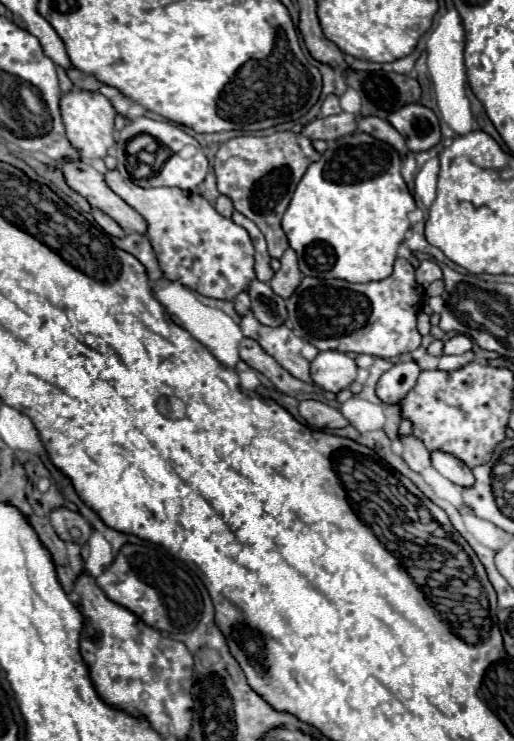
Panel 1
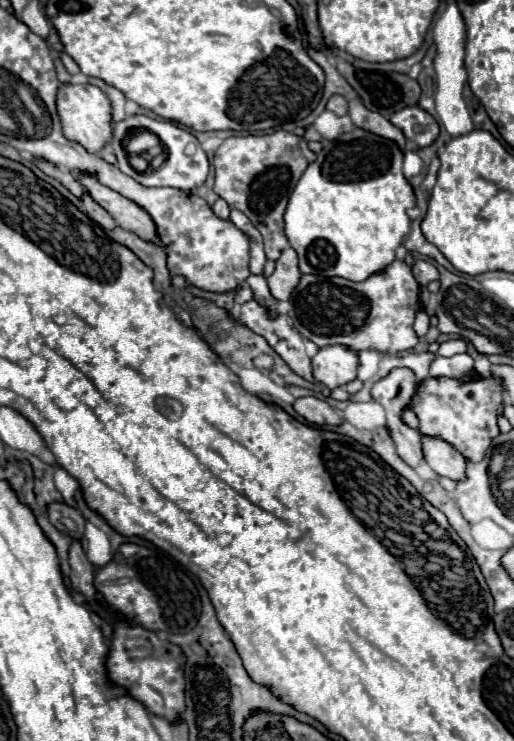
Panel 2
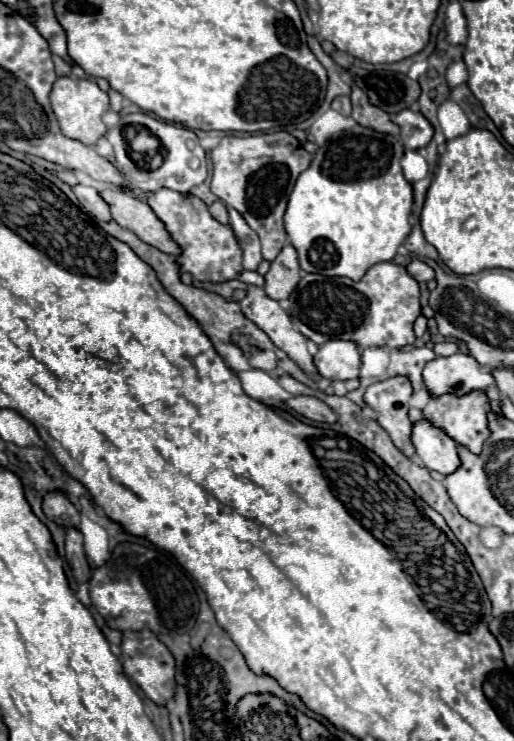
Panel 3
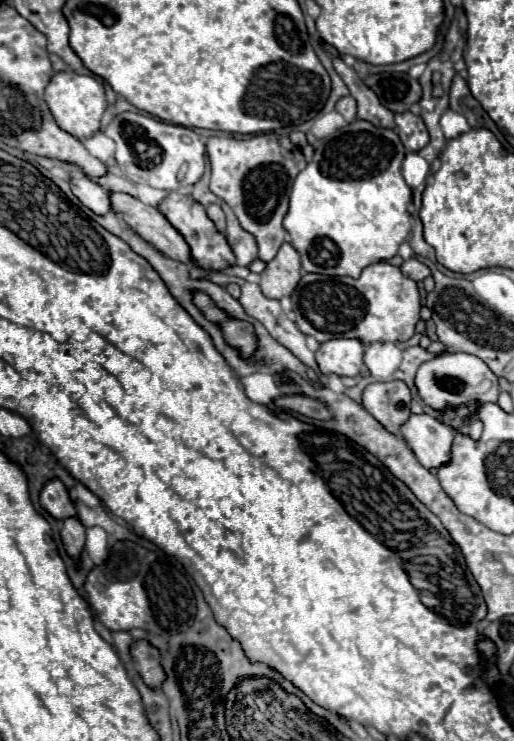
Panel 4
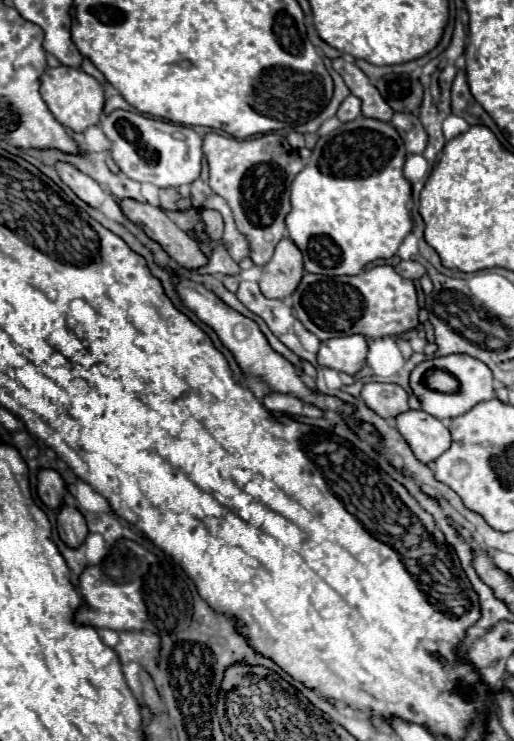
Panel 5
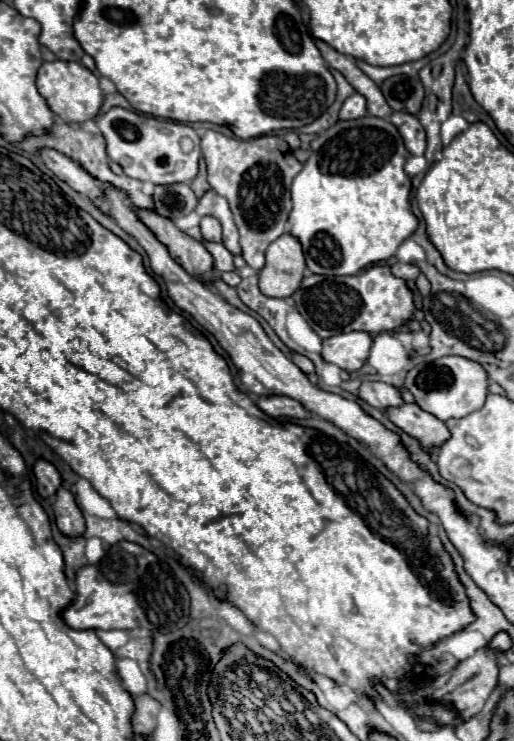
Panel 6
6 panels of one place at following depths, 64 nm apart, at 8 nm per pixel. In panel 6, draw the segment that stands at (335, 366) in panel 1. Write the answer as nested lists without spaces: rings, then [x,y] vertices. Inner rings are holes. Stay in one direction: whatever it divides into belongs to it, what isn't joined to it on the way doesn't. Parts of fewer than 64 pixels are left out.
[[[348,332],[326,338],[322,344],[322,358],[326,362],[332,362],[348,372],[354,372],[360,370],[366,362],[372,346],[372,336],[368,332]]]

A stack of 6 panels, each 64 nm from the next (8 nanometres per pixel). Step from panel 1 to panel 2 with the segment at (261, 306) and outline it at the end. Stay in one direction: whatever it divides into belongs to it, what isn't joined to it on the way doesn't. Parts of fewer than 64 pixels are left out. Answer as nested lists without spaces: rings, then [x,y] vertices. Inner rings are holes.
[[[250,274],[250,276],[246,278],[246,282],[248,282],[248,286],[252,288],[254,298],[256,298],[260,304],[268,306],[270,312],[272,312],[272,316],[276,316],[276,300],[272,298],[272,294],[270,294],[270,290],[268,290],[266,278],[260,276],[260,274],[258,274],[258,276],[256,276],[256,274]]]

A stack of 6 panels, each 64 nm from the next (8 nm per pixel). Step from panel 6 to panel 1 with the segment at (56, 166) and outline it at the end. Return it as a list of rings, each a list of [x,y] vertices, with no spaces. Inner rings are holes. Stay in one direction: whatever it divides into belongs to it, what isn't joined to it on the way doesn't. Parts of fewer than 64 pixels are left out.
[[[92,208],[90,214],[92,214],[92,218],[94,218],[110,236],[124,236],[124,230],[122,230],[110,216],[106,216],[104,212],[100,212],[98,208]]]

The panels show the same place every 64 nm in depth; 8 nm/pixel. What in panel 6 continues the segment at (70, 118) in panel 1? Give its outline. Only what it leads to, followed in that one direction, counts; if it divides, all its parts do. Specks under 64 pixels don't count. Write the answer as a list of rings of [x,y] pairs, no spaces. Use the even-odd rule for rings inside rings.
[[[54,60],[54,62],[42,62],[36,76],[38,92],[46,98],[52,112],[56,112],[64,122],[68,124],[82,124],[90,118],[94,118],[102,106],[102,90],[98,84],[98,78],[80,62],[70,60]]]

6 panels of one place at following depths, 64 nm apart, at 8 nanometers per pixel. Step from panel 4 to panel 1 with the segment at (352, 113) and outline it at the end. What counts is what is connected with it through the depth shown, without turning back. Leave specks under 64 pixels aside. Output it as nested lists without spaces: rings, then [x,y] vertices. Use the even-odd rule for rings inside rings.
[[[328,96],[326,100],[324,100],[324,104],[322,104],[322,114],[324,116],[332,116],[332,114],[340,114],[342,112],[342,108],[340,108],[340,100],[338,100],[338,96]]]

